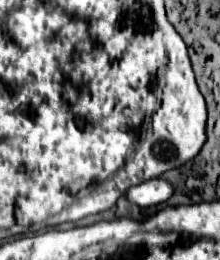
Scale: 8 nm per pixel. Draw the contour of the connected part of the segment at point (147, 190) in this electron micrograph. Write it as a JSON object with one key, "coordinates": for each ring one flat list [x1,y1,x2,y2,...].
{"coordinates":[[154,178,154,180,146,180,138,186,132,186,128,190,128,200,138,204,140,208,148,208,148,206,156,206,160,202,166,202,172,196,174,186,164,180,164,178]]}

